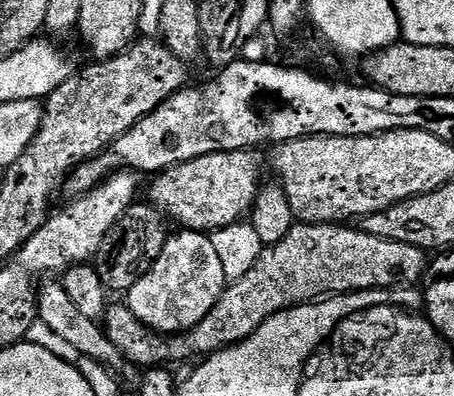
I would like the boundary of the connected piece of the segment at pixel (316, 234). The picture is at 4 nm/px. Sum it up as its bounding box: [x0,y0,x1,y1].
[103,222,427,369]

